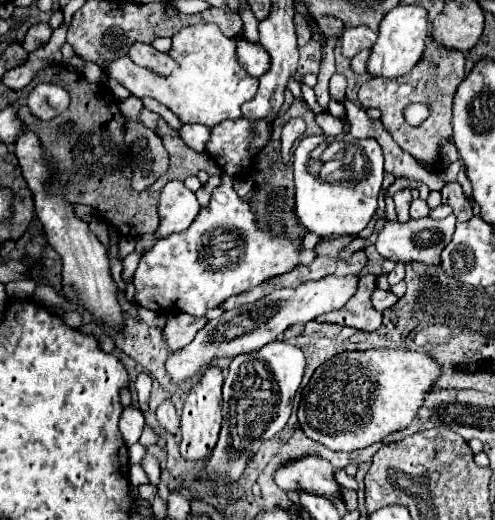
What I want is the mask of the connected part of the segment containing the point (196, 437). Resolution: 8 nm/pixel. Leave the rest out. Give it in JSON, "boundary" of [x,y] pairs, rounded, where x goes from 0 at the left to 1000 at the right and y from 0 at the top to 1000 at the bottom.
{"boundary":[[[424,704],[412,712],[404,735],[388,746],[388,754],[372,769],[372,792],[368,792],[368,850],[364,850],[364,873],[372,885],[408,885],[416,881],[444,831],[448,815],[448,715],[436,704]]]}

